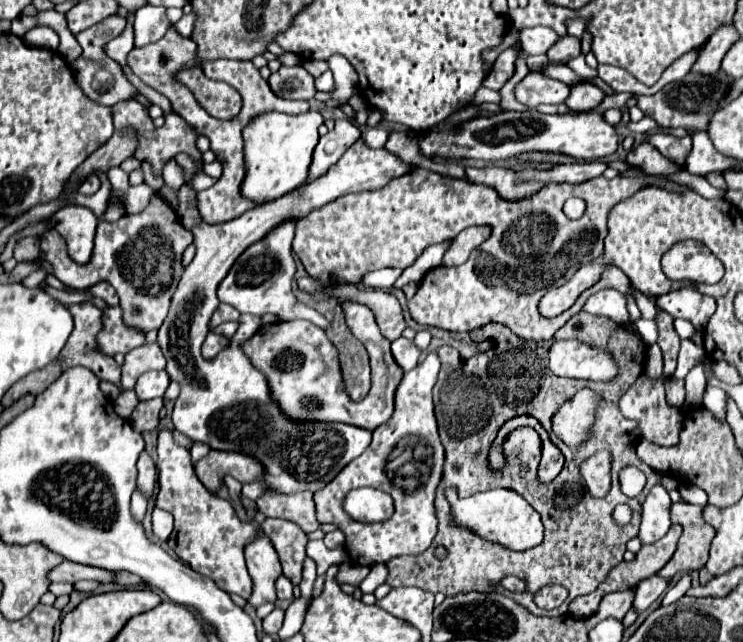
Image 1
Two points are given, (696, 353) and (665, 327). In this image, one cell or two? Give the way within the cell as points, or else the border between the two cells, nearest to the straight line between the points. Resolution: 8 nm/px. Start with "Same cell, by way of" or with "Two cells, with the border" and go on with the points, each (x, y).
Two cells, with the border (673, 376), (677, 368), (677, 358), (680, 350), (681, 339)

